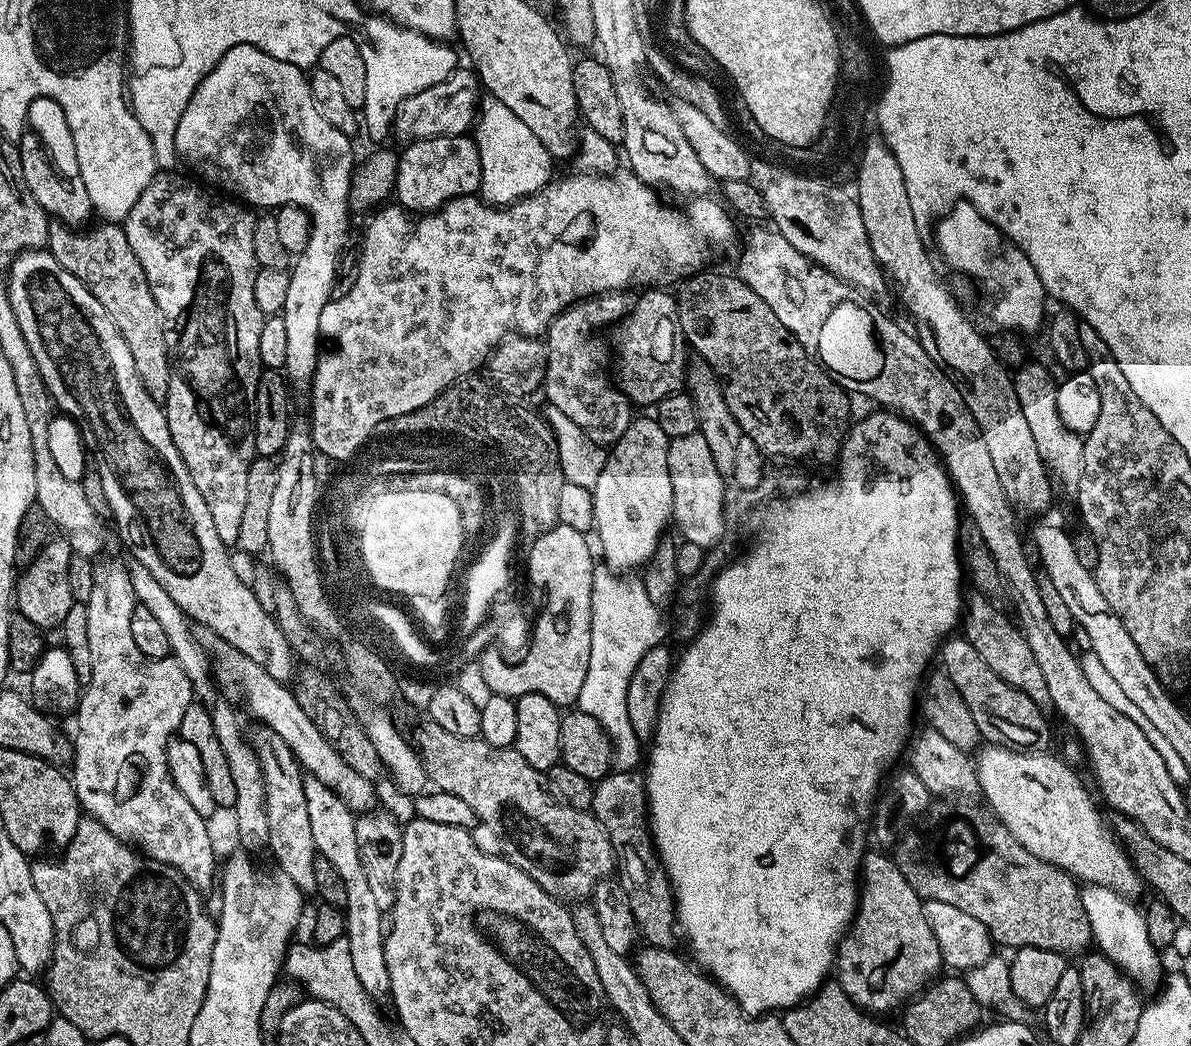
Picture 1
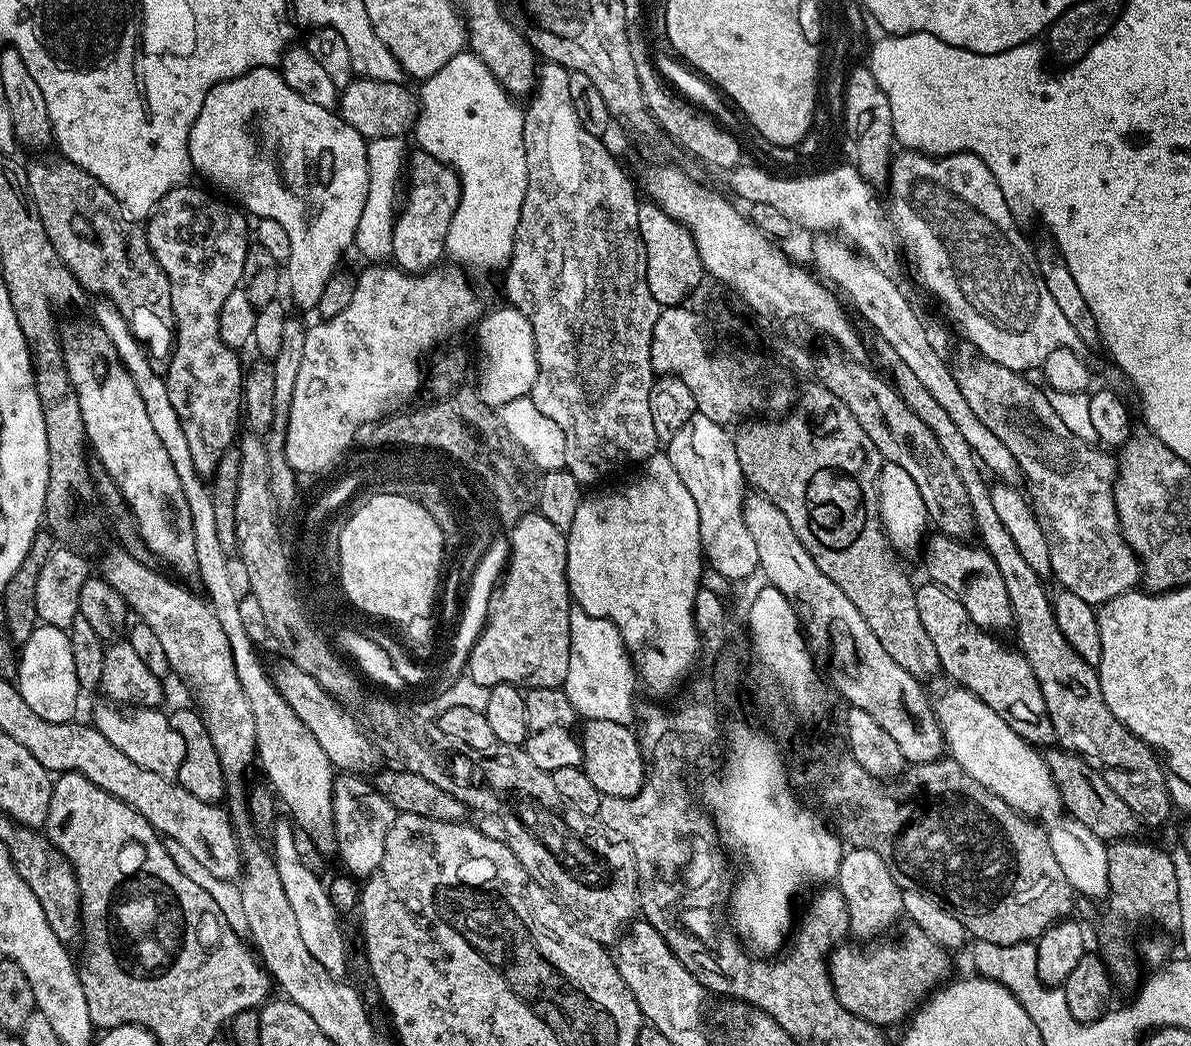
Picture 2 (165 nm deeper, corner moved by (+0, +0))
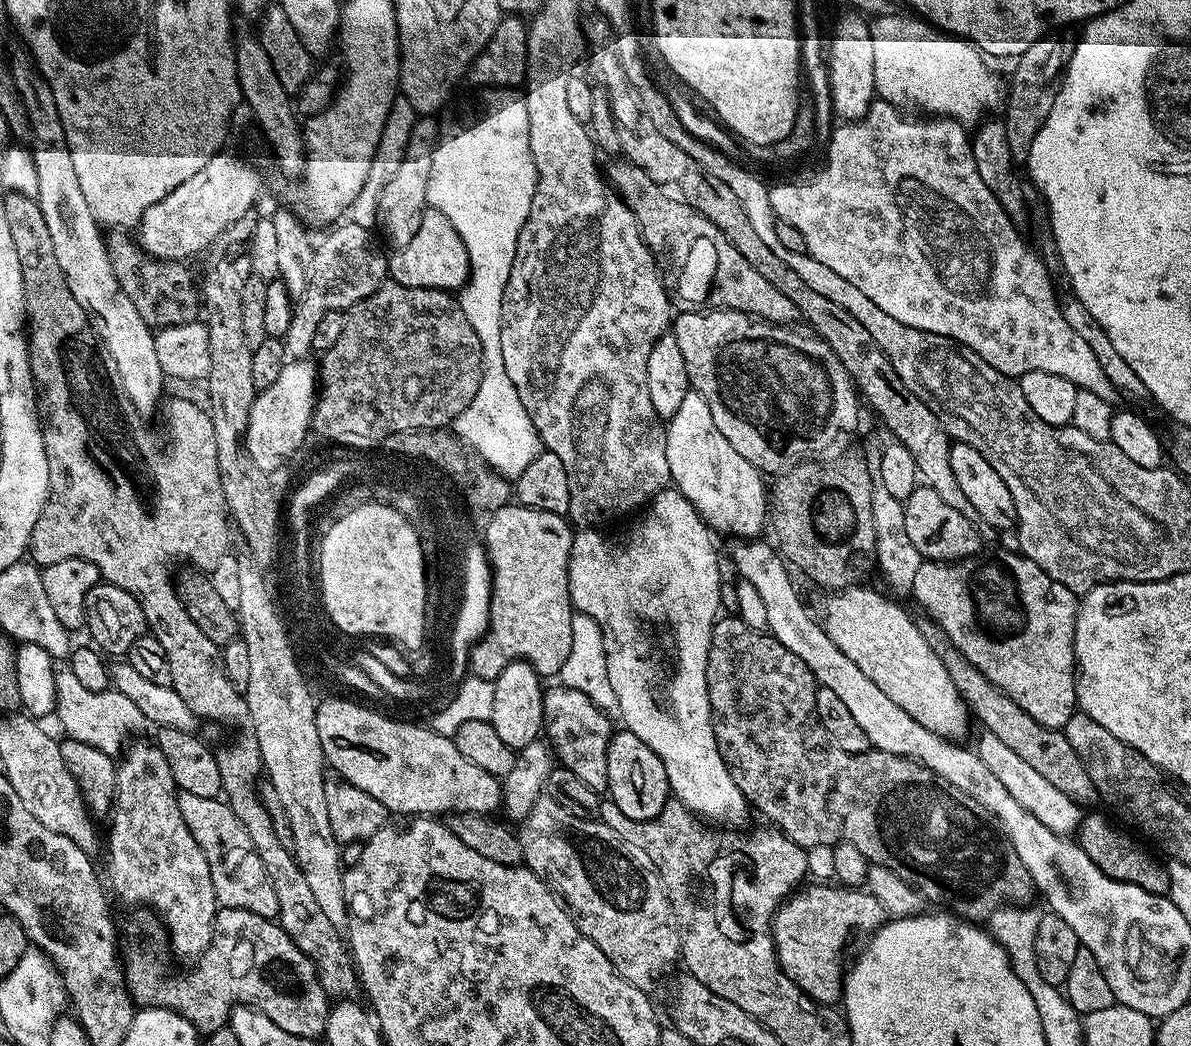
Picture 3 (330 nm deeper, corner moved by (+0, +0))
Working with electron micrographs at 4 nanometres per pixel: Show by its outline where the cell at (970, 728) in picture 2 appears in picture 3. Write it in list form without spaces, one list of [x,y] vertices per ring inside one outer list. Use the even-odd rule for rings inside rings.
[[[864,587],[841,588],[825,595],[828,597],[824,600],[822,625],[826,634],[834,642],[834,646],[838,646],[838,650],[842,650],[842,654],[846,654],[846,658],[850,658],[850,662],[854,662],[854,666],[858,666],[858,670],[862,670],[862,674],[866,674],[866,678],[874,682],[874,686],[878,686],[878,690],[882,690],[886,698],[891,698],[898,706],[902,706],[902,710],[906,710],[906,714],[910,714],[914,722],[922,722],[926,730],[938,734],[943,740],[963,741],[963,736],[968,732],[968,720],[970,721],[968,706],[950,680],[950,674],[946,674],[946,666],[942,666],[938,654],[934,654],[934,650],[930,650],[927,645],[926,638],[922,638],[914,616],[902,605],[887,600],[882,593]]]

